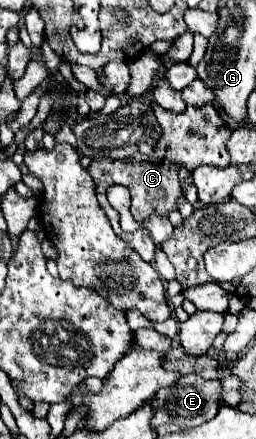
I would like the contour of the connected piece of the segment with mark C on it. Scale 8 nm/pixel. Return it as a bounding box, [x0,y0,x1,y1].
[89,104,231,262]

